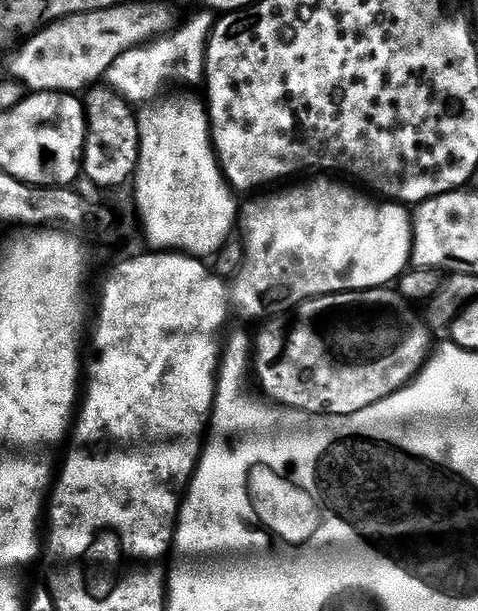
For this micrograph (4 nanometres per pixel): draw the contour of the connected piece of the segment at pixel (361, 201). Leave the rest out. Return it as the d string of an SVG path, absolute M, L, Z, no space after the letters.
M312 177L309 183L300 183L297 187L288 187L285 191L276 191L273 195L264 195L268 193L260 193L255 197L257 199L252 199L248 204L244 203L242 210L239 212L238 223L242 228L244 226L244 264L241 265L240 268L236 271L236 276L232 279L232 303L236 306L236 311L241 315L244 319L264 319L260 321L268 321L268 318L271 315L280 315L285 311L285 313L291 312L293 309L300 306L300 304L307 301L307 299L317 299L318 297L322 297L323 295L337 295L338 293L342 293L343 291L365 291L366 289L374 289L375 287L387 287L389 285L395 284L397 280L399 280L400 276L404 274L405 271L409 270L410 260L412 257L412 215L410 214L409 208L407 206L401 205L395 201L377 201L375 198L367 199L366 196L363 195L365 192L363 190L355 191L352 187L347 187L344 183L335 183L335 178L332 177Z

